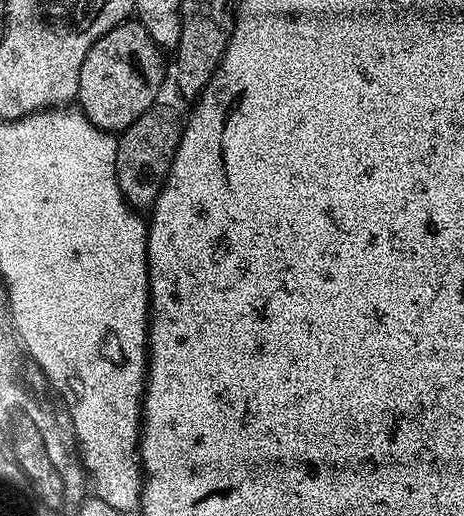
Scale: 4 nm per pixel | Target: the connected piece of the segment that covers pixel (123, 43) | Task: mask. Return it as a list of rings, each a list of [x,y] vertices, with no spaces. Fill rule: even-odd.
[[[133,18],[103,34],[87,50],[87,58],[83,58],[83,67],[79,70],[76,103],[93,127],[120,134],[135,118],[158,103],[157,95],[165,80],[165,64],[160,55],[145,27]]]

